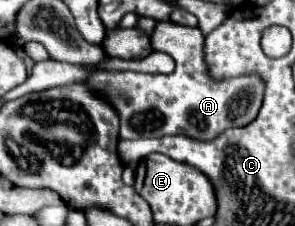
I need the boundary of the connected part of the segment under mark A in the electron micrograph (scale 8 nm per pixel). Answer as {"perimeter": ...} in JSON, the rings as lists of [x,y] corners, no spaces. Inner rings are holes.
{"perimeter":[[[157,22],[151,37],[155,51],[174,56],[177,62],[171,74],[141,72],[95,72],[83,80],[83,86],[107,98],[119,114],[119,140],[159,138],[167,134],[187,134],[199,140],[213,140],[231,126],[245,126],[257,116],[265,82],[257,74],[235,76],[225,80],[211,78],[203,60],[205,36],[199,28],[185,28],[173,22]],[[233,100],[233,110],[231,110]]]}

